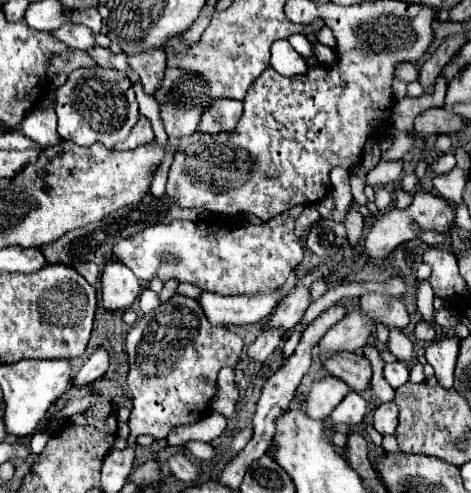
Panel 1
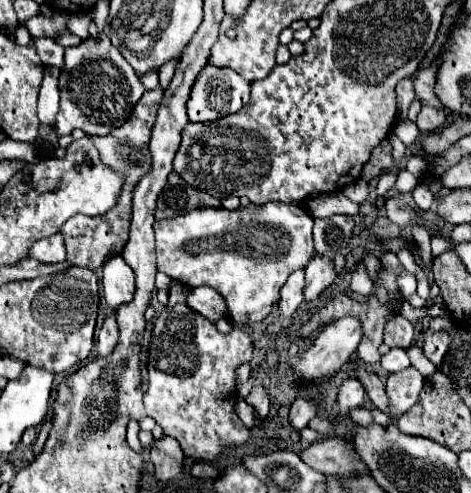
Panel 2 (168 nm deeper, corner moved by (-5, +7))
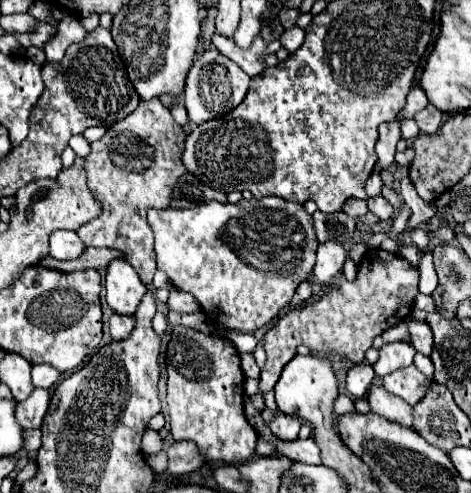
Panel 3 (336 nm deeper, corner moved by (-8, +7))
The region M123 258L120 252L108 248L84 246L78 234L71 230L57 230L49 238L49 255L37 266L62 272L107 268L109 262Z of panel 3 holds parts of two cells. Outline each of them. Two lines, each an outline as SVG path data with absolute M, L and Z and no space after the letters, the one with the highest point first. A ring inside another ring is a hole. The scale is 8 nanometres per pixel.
M57 230L49 238L49 255L56 260L71 260L87 249L78 234L71 230Z
M87 247L76 259L56 260L51 255L47 255L38 262L37 266L62 272L86 270L88 268L99 270L107 268L109 262L117 258L123 258L123 254L108 248Z

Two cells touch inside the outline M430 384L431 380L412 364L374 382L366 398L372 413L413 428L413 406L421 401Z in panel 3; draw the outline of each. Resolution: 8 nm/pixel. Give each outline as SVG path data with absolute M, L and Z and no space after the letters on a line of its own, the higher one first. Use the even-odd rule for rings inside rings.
M409 365L393 371L379 380L380 384L411 406L415 406L418 401L427 393L431 380L417 369L415 365Z
M380 382L371 385L366 398L372 413L385 417L387 421L413 428L413 406L393 393L388 393Z

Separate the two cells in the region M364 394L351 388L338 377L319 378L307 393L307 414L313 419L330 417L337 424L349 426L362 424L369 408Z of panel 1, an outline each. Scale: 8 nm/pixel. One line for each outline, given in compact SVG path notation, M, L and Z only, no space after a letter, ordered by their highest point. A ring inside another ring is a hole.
M338 377L319 378L307 393L307 414L313 419L329 417L334 408L345 399L351 388Z
M350 391L329 417L337 424L344 423L349 426L362 424L369 411L369 408L366 408L366 400L362 397L365 397L364 394Z

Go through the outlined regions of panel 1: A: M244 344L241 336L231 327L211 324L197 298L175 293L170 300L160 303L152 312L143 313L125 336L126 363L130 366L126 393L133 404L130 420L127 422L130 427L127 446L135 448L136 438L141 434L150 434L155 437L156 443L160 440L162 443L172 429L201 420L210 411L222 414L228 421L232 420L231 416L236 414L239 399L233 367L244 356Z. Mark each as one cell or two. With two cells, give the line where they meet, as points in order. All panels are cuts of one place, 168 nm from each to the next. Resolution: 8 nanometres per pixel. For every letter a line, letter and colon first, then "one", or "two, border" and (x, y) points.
A: two, border (232, 367), (222, 367), (217, 373), (214, 392), (209, 399), (208, 405), (211, 410)

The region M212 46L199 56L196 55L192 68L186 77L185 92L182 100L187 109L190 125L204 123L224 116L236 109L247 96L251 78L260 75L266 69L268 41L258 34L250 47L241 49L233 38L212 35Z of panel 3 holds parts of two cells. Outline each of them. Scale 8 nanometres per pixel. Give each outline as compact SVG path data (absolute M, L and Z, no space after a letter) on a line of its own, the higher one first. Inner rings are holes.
M217 32L212 35L212 46L222 55L236 63L244 73L254 78L266 69L268 41L258 34L254 37L250 47L241 49L233 38L220 36Z
M210 46L204 53L196 55L186 77L185 92L182 94L190 125L217 119L236 109L247 96L250 84L251 77L215 47Z

